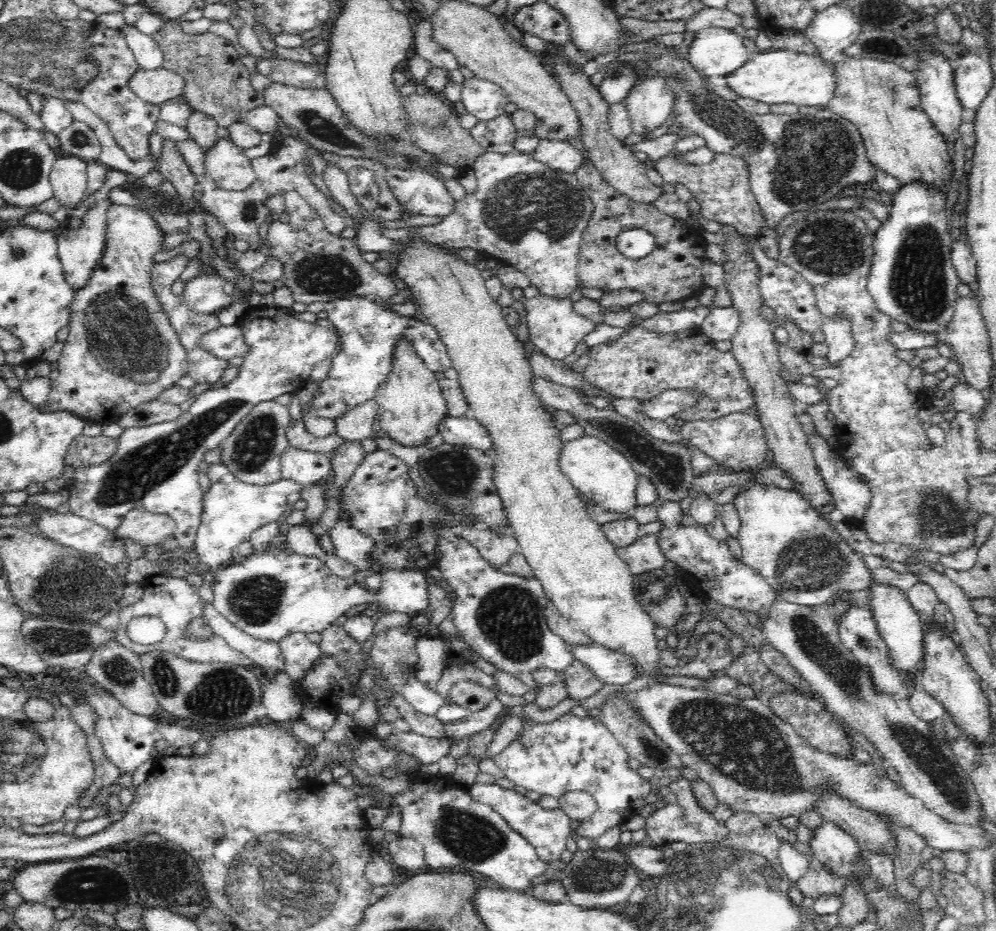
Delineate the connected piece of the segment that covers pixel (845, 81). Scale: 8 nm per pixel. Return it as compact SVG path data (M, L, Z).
M839 54L835 61L838 86L827 107L858 127L870 163L882 174L896 178L901 186L921 184L929 190L950 194L956 182L950 153L952 143L936 129L921 107L915 72L873 58L856 60Z

